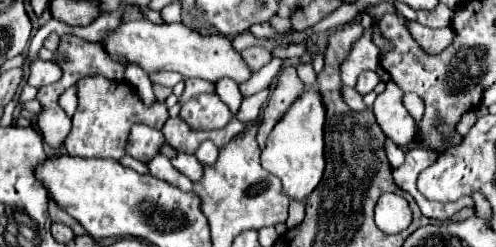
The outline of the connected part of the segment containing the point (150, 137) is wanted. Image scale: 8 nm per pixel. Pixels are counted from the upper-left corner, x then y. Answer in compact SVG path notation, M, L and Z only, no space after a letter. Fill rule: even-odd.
M136 124L128 140L128 154L136 160L150 162L156 154L160 154L160 148L164 144L166 144L166 138L160 130L148 128L144 124Z

